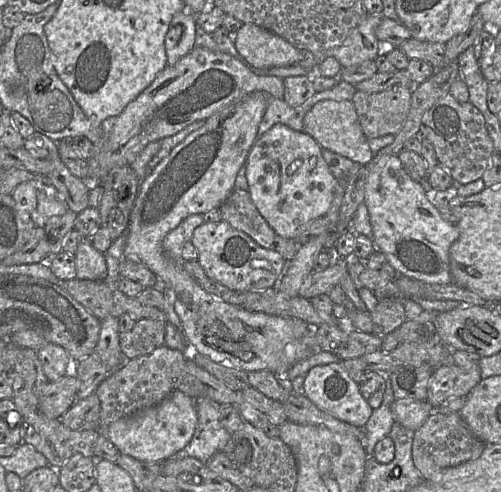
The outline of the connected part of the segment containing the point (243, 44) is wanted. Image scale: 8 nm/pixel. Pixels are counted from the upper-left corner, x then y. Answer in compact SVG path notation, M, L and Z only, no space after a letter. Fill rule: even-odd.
M252 23L242 24L237 30L235 47L253 70L299 64L305 58L284 38Z

